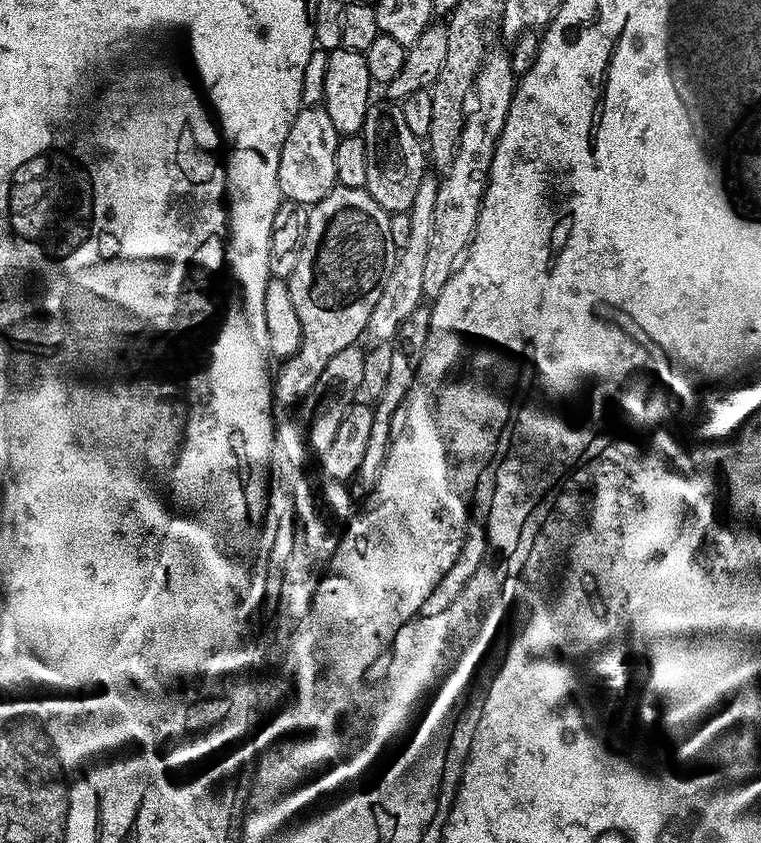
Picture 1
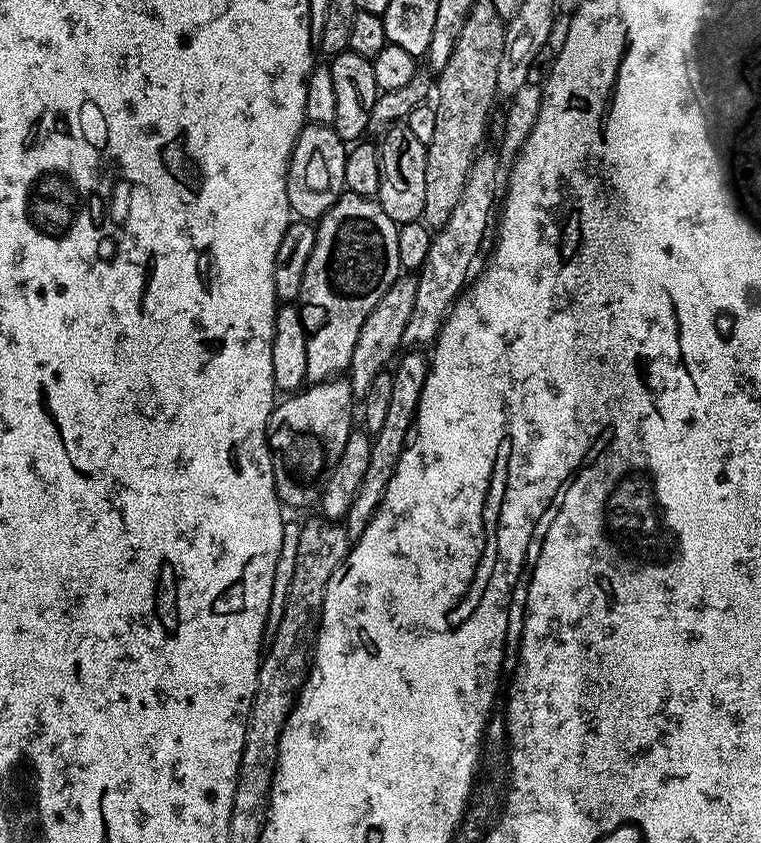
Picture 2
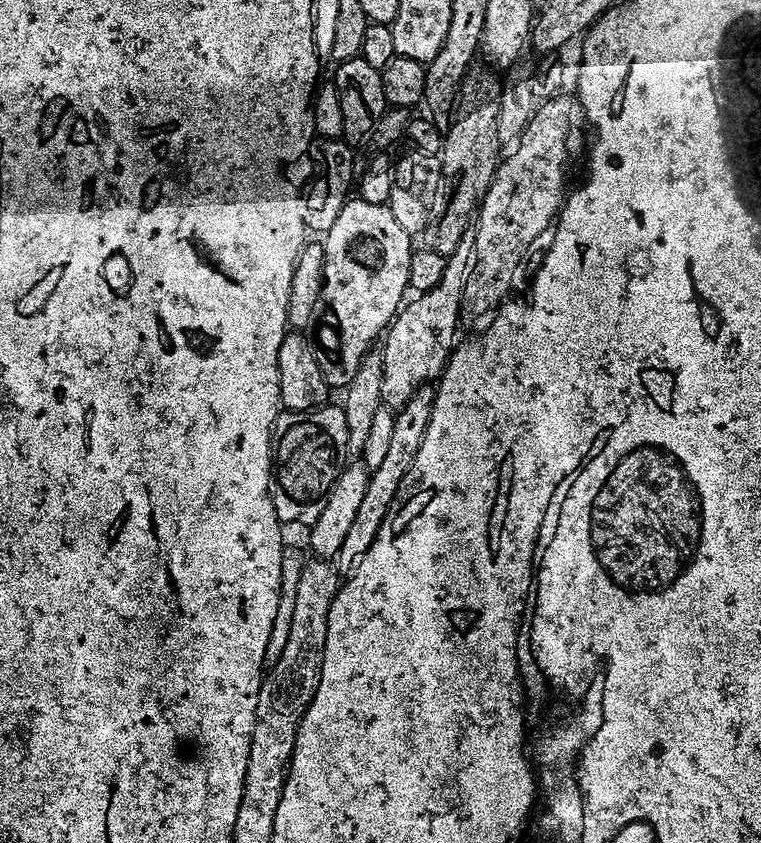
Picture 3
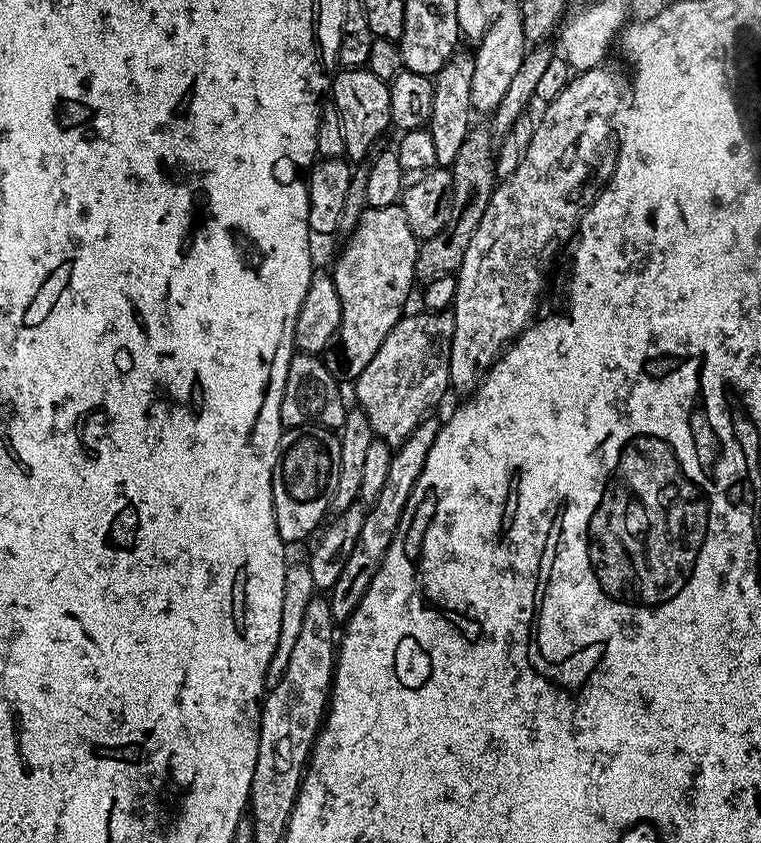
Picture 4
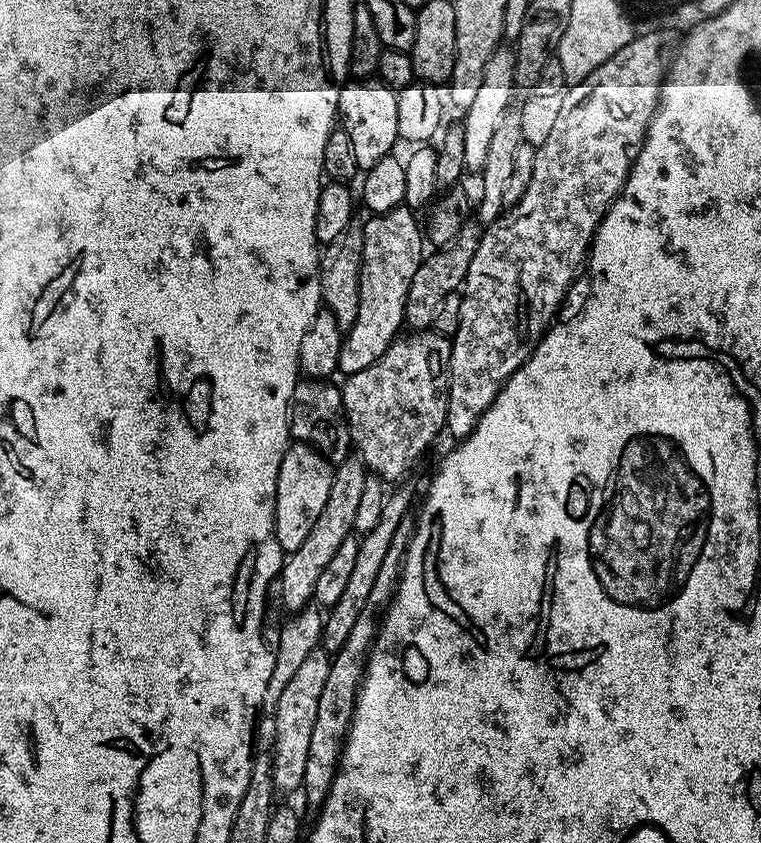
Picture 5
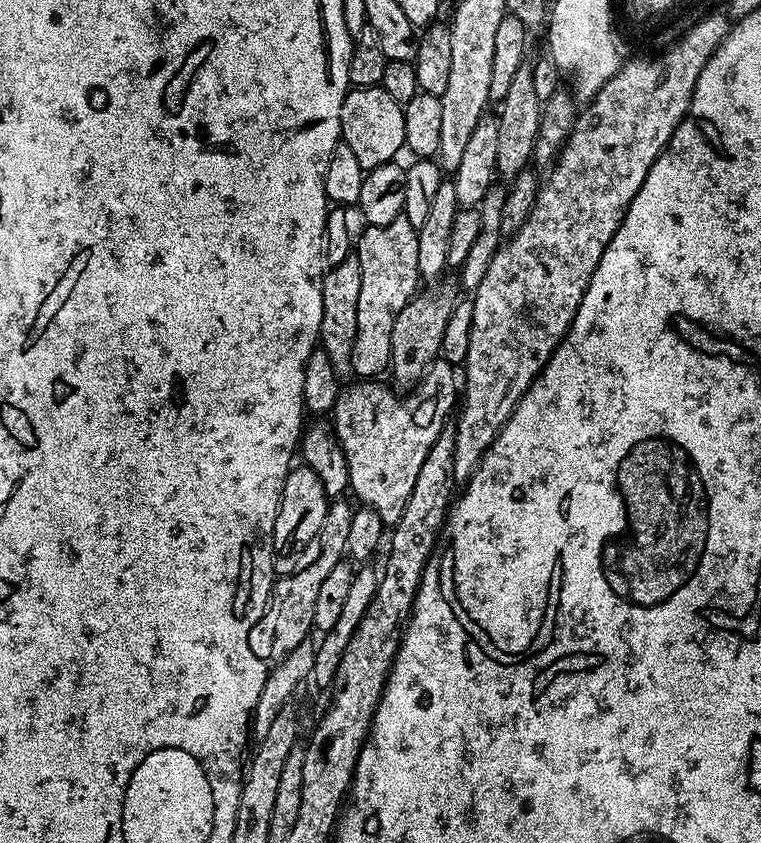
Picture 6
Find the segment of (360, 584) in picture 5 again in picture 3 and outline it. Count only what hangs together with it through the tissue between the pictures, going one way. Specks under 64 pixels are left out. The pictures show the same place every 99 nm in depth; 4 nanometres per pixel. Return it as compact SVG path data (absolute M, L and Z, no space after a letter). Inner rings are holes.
M429 382L422 387L395 413L394 434L391 435L391 443L388 445L387 455L383 463L377 469L370 472L368 485L366 486L366 498L358 505L358 515L354 523L350 525L350 531L342 542L342 550L339 559L355 562L374 546L374 538L378 538L378 530L382 530L382 522L390 510L390 502L394 502L394 494L398 494L398 486L402 486L402 478L414 466L414 458L418 454L418 446L422 446L422 438L426 434L426 426L430 426L430 414L434 410L434 398L436 397L436 384Z

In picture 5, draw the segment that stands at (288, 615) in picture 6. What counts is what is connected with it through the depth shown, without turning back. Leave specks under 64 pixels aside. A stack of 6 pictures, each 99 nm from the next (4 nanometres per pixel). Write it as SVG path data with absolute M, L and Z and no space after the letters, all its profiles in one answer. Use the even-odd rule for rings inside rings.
M350 454L341 464L335 465L330 495L326 498L326 506L322 506L322 514L318 514L318 522L314 522L310 534L306 534L306 542L302 542L298 550L287 553L284 565L280 567L280 575L270 589L274 600L277 600L288 614L295 614L310 603L313 599L312 591L322 570L326 570L327 563L330 558L334 558L335 551L338 546L342 546L344 539L353 535L357 505L360 504L369 476L368 469L355 454Z

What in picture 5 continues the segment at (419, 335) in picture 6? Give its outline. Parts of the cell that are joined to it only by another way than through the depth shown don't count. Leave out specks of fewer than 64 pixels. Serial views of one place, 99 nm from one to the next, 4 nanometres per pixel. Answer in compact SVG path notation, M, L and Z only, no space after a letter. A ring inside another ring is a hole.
M466 222L460 227L452 243L443 245L439 250L429 251L421 259L418 270L414 270L414 278L406 294L404 324L410 326L409 329L431 329L434 318L438 318L438 309L441 308L442 302L446 302L447 295L461 291L466 274L470 270L470 258L474 258L474 250L478 250L481 231L479 223Z

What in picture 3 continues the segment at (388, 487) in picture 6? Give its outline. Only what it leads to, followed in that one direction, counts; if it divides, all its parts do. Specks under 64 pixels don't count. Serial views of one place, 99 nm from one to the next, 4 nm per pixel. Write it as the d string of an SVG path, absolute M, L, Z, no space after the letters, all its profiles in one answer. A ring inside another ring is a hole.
M475 235L464 236L462 242L458 242L455 250L448 255L442 282L438 282L434 290L413 295L388 325L380 357L382 401L389 408L399 410L406 402L410 402L410 398L423 384L435 381L448 365L452 350L458 343L456 327L460 324L460 312L464 308L466 278L472 269L472 257L476 255L475 241Z

